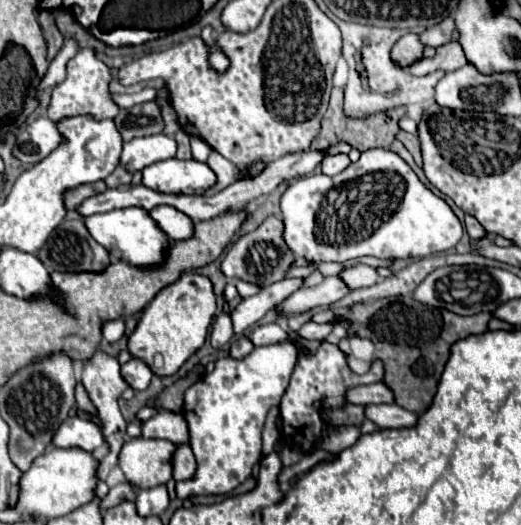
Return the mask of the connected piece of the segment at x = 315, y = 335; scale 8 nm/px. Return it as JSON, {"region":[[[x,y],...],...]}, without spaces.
{"region":[[[309,321],[307,325],[301,327],[299,335],[305,337],[305,339],[319,339],[321,341],[321,339],[325,339],[331,333],[333,325],[335,323],[315,323],[315,321]]]}

